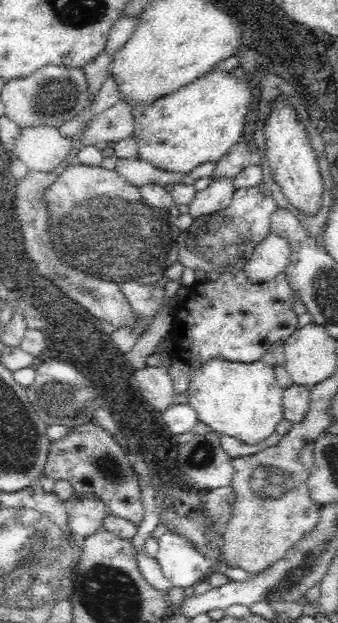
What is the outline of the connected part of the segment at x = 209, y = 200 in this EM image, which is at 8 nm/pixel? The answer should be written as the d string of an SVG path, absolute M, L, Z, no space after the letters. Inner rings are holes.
M236 178L213 179L207 189L196 192L194 199L188 205L190 215L197 218L226 209L232 203L234 193L237 191L234 181Z

